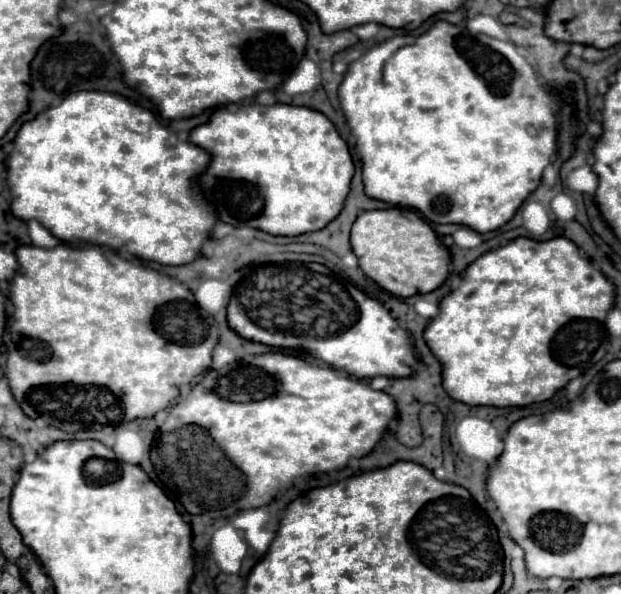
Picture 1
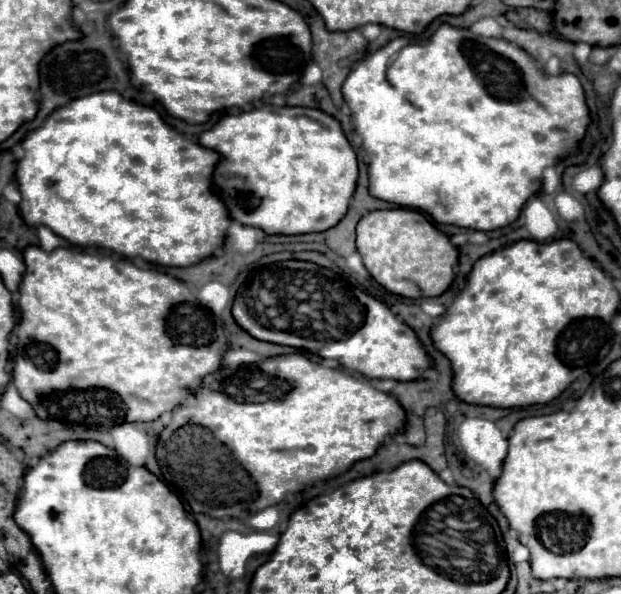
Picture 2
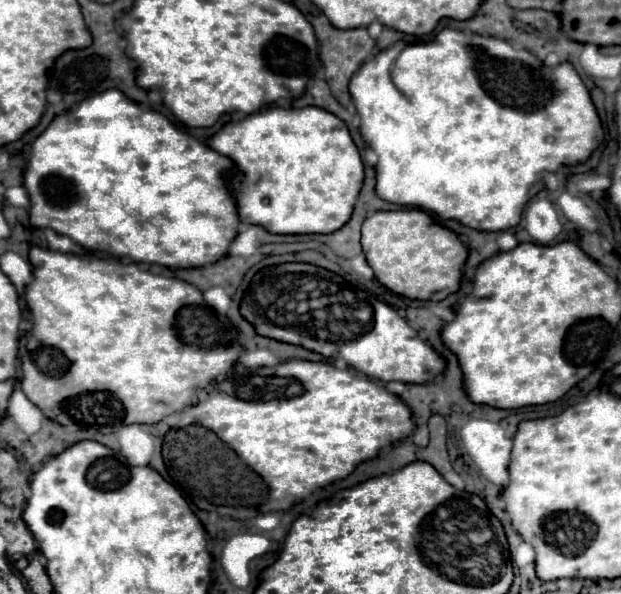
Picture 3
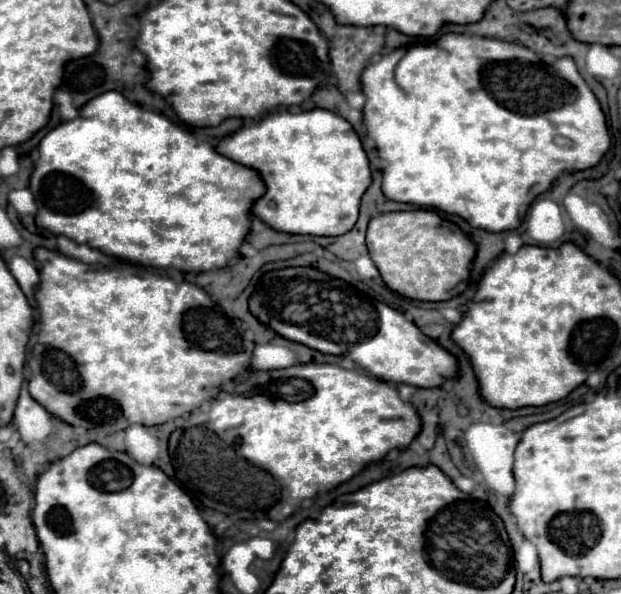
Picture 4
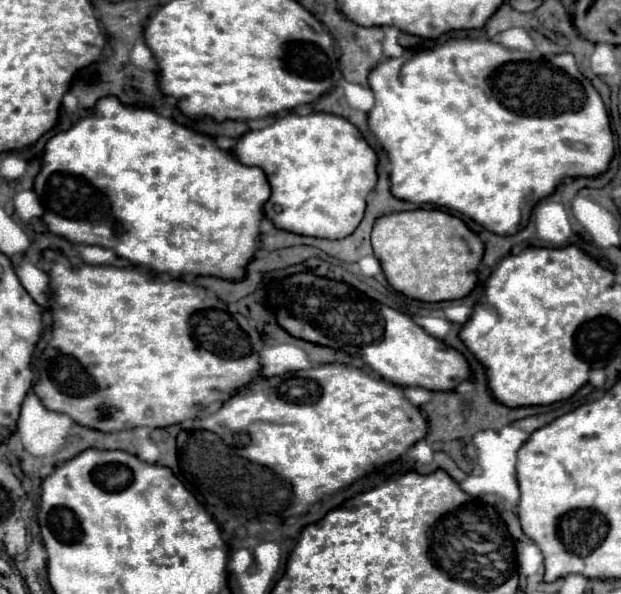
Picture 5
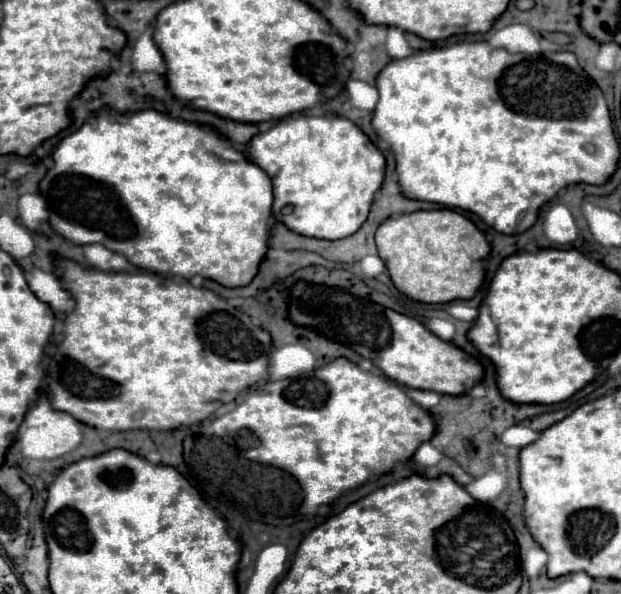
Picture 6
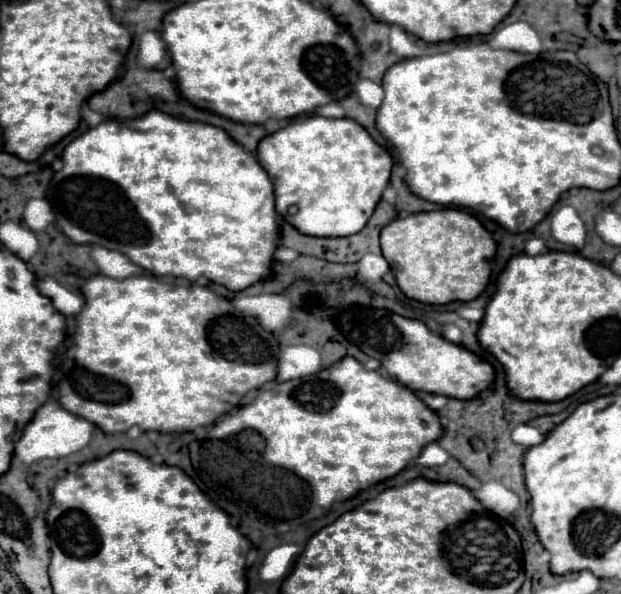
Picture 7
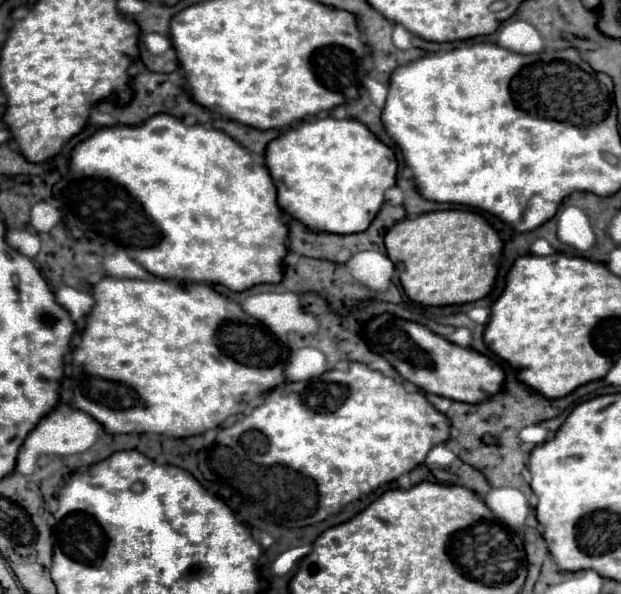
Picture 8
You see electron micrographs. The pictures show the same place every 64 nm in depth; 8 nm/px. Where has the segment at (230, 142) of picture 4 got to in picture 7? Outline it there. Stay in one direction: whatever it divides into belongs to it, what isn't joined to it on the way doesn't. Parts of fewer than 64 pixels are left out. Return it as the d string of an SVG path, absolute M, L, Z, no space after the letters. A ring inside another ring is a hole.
M304 116L290 120L284 128L264 136L258 142L256 158L274 182L276 212L286 222L296 226L298 232L308 236L352 236L360 232L360 228L364 228L372 216L384 188L388 186L392 170L390 154L378 146L358 122L350 118L330 120L322 116ZM290 206L296 206L294 214L290 214Z

